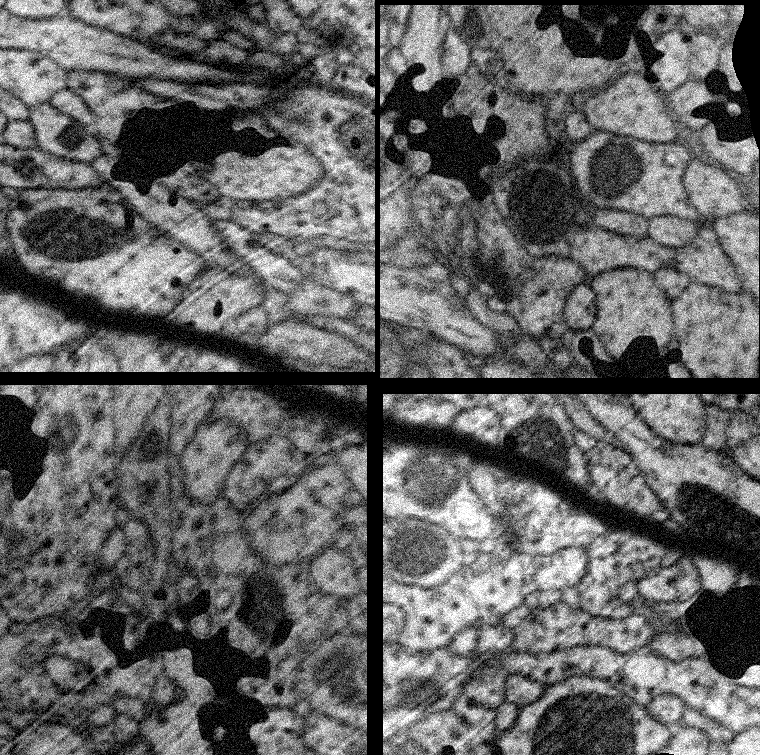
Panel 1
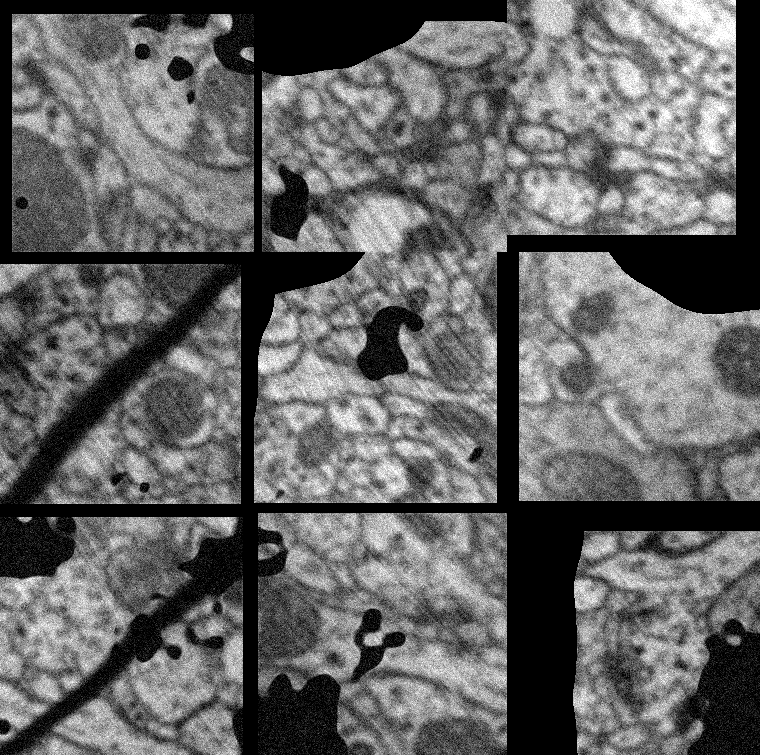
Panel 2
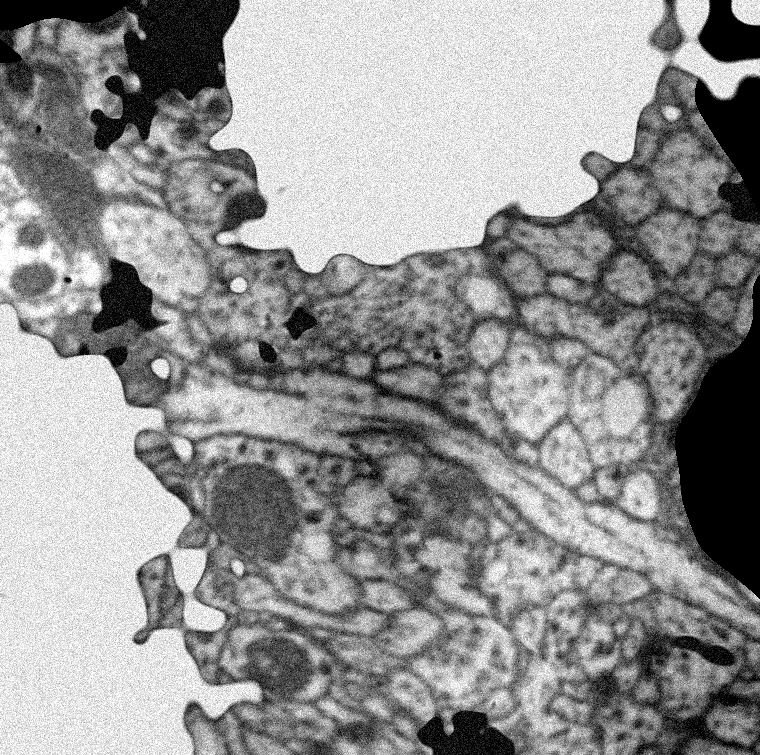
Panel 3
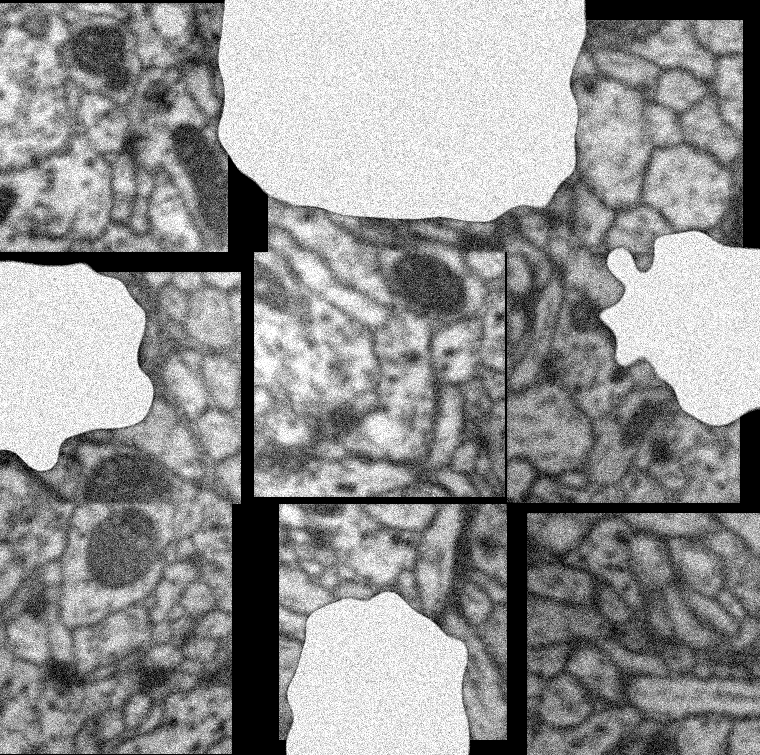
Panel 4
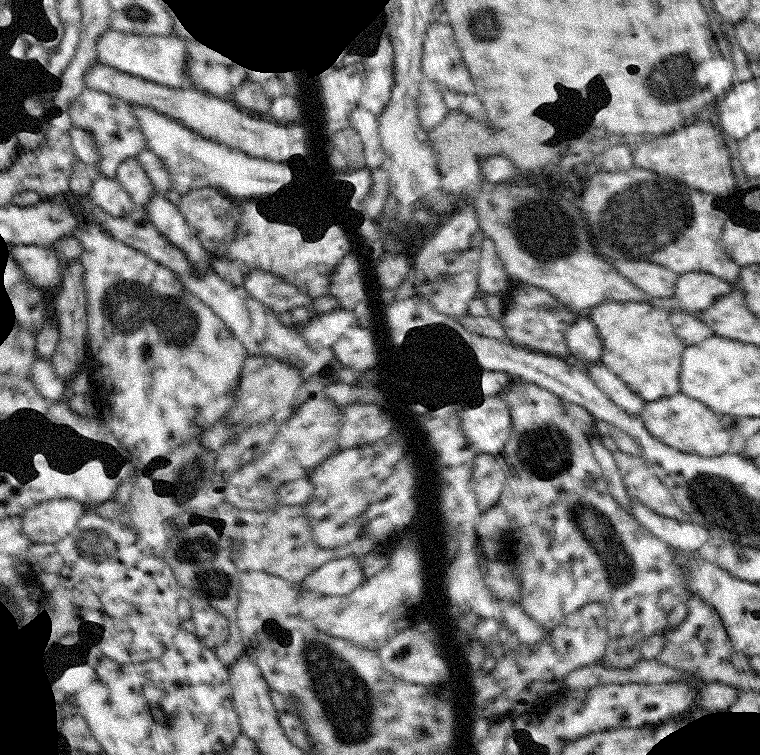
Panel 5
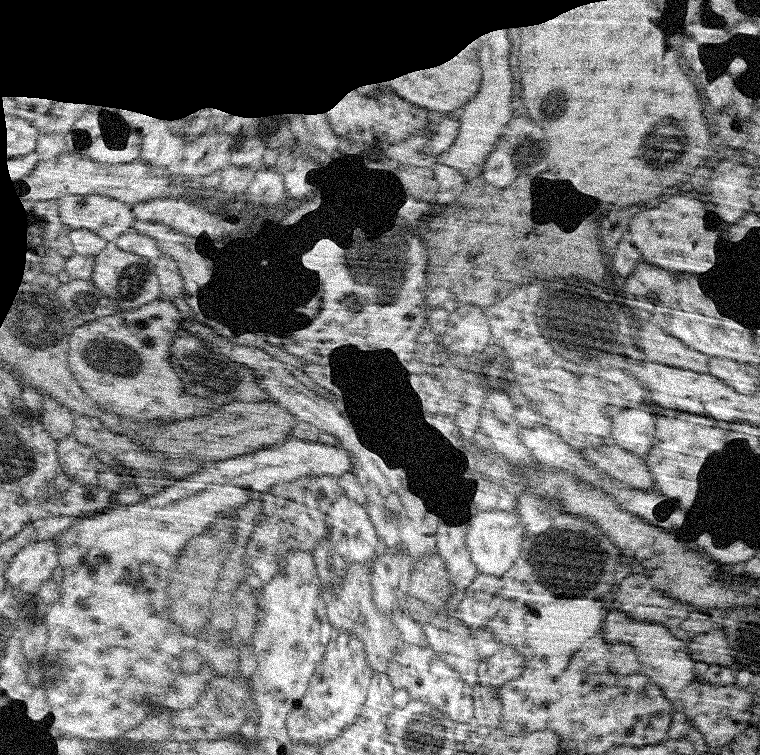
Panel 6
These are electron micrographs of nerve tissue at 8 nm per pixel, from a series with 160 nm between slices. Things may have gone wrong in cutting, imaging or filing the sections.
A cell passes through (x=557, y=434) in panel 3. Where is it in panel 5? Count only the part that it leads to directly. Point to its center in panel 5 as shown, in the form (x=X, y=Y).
(x=682, y=423)

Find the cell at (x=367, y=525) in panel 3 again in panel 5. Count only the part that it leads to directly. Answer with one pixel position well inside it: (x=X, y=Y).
(x=486, y=417)

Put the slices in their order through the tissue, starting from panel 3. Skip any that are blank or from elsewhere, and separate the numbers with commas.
3, 2, 6, 1, 5, 4

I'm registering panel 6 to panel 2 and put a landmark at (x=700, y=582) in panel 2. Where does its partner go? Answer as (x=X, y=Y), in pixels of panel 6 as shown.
(x=142, y=549)

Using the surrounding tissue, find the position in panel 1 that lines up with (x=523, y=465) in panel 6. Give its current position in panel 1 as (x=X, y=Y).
(x=493, y=350)

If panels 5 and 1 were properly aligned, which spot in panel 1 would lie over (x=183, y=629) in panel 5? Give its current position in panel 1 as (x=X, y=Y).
(x=107, y=573)

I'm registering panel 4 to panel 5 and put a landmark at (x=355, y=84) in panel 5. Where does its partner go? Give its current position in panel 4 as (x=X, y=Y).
(x=404, y=544)

